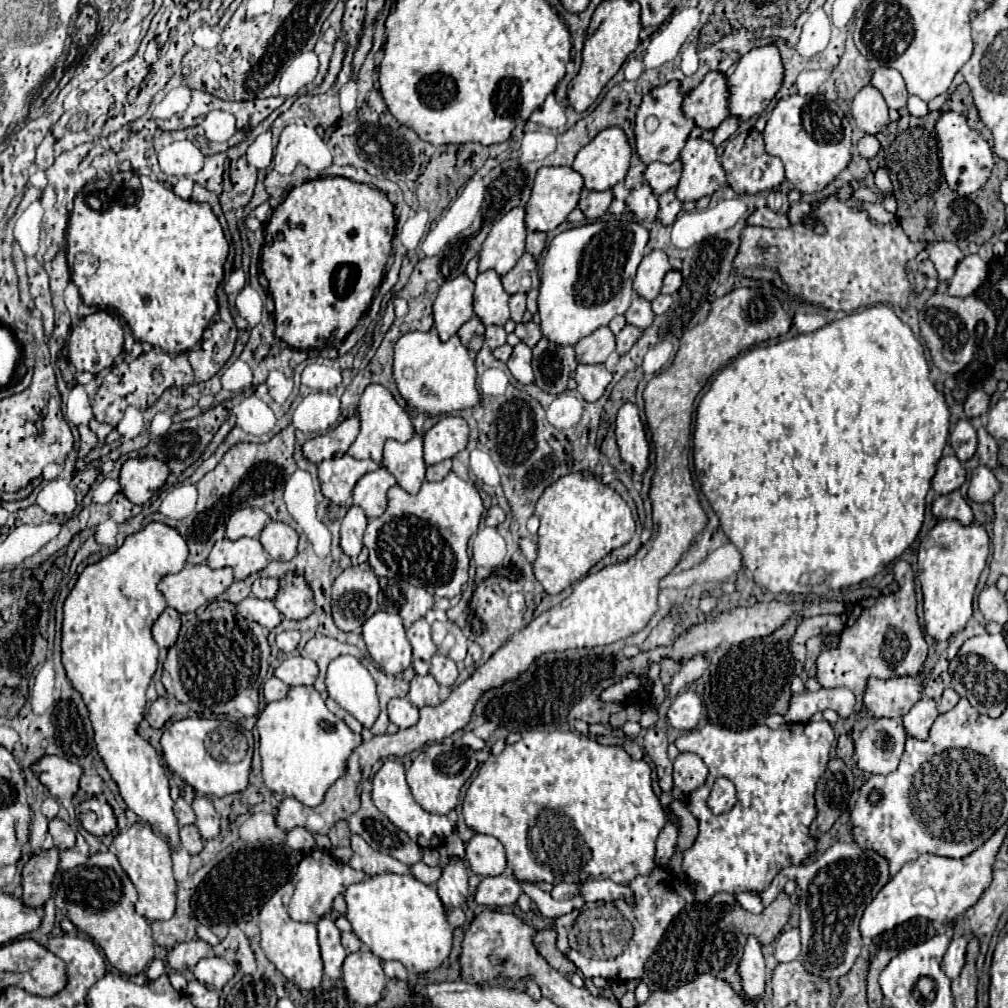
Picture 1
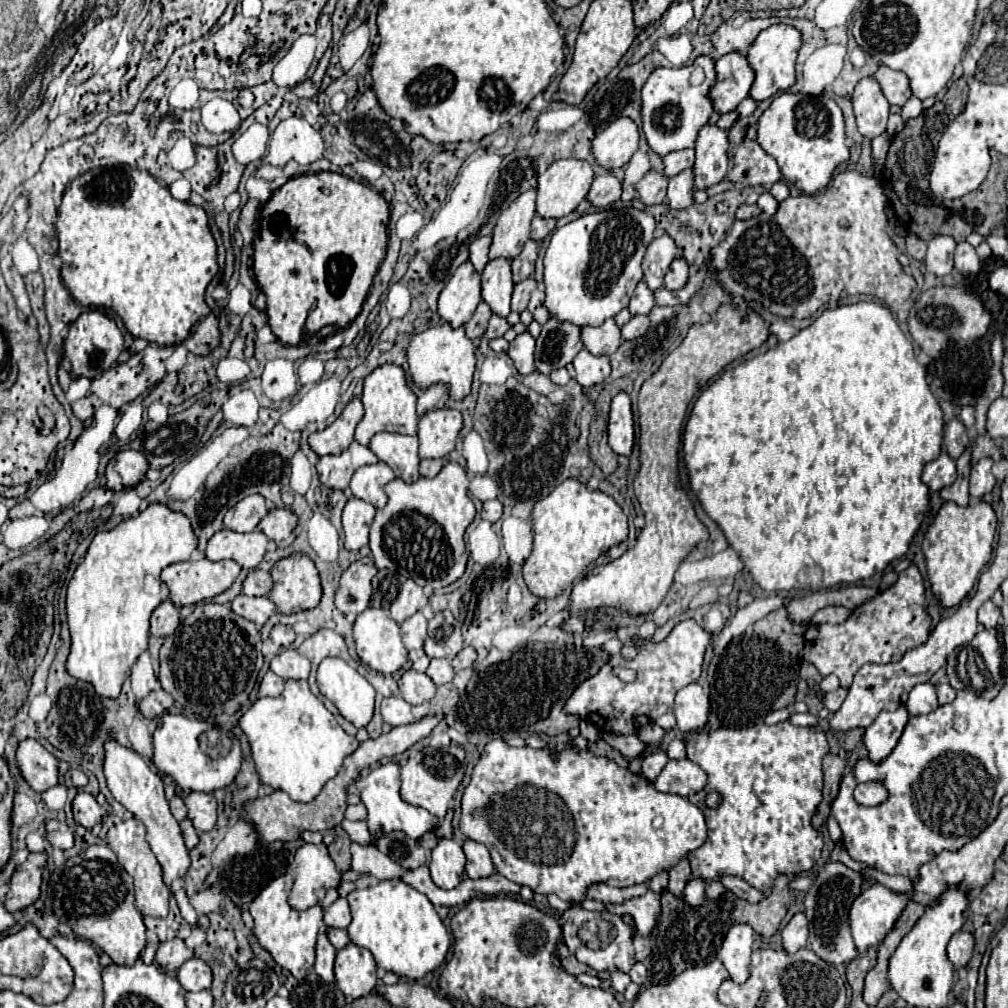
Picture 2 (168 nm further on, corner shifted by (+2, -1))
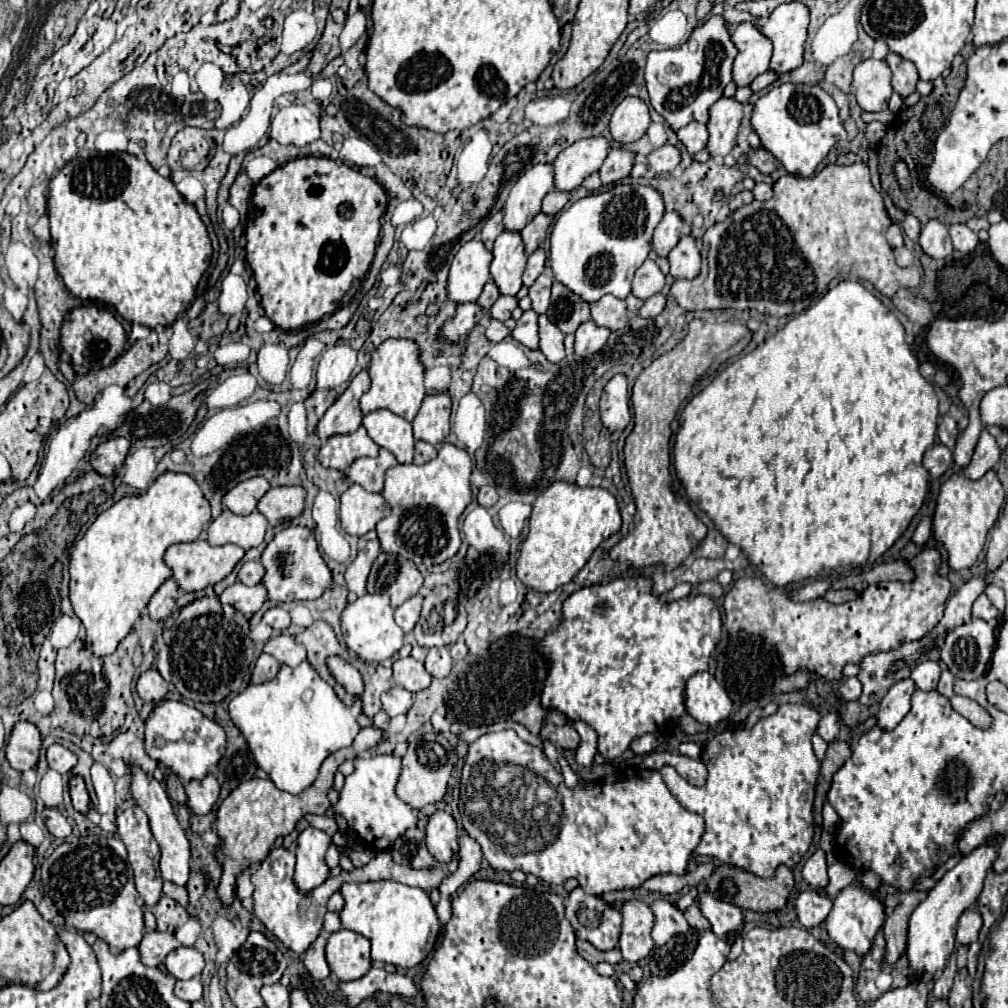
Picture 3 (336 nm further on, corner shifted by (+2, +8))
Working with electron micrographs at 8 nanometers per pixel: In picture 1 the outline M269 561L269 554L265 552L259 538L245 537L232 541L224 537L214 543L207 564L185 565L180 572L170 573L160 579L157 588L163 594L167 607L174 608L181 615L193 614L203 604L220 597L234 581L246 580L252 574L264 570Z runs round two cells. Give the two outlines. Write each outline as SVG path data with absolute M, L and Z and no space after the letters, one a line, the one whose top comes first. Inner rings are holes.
M239 538L216 541L207 558L207 566L213 569L228 567L233 570L235 581L246 580L252 574L268 566L269 554L265 552L259 538Z
M207 564L185 565L180 572L170 573L160 579L157 588L163 594L167 607L174 608L176 612L184 615L193 614L203 604L220 597L234 581L233 570L228 567L213 569Z

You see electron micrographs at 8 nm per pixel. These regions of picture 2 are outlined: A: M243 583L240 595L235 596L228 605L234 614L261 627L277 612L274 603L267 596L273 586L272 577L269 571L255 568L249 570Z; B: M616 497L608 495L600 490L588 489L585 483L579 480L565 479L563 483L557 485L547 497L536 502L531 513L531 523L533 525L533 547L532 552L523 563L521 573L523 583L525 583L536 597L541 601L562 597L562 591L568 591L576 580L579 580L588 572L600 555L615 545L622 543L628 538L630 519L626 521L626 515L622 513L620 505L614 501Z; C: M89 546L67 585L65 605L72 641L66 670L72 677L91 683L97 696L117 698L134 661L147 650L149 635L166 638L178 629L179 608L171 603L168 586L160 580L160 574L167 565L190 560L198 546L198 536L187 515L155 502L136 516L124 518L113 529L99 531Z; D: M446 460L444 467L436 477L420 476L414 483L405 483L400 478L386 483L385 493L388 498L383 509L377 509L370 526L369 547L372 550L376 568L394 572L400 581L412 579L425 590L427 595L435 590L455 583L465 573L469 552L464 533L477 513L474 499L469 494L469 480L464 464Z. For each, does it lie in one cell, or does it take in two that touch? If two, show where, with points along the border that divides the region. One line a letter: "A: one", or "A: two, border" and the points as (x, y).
A: two, border (242, 592), (249, 596), (266, 596)
B: one
C: two, border (168, 598), (151, 613), (148, 622), (148, 632), (150, 634)
D: one

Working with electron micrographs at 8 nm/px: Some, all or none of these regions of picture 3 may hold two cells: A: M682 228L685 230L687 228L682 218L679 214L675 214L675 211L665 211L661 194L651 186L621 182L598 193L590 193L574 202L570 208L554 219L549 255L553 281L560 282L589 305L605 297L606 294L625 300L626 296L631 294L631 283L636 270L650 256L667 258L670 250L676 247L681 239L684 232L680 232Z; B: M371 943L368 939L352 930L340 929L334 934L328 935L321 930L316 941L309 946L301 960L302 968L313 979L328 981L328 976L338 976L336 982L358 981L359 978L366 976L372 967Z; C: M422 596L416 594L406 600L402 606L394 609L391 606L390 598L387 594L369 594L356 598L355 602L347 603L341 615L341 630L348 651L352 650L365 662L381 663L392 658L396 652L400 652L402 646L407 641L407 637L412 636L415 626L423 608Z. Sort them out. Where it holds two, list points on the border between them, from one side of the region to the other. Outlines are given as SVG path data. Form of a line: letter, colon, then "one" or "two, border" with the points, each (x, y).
A: two, border (665, 211), (651, 235), (650, 252), (652, 255)
B: two, border (329, 935), (324, 953), (332, 975)
C: two, border (395, 609), (393, 611), (395, 623), (407, 636)

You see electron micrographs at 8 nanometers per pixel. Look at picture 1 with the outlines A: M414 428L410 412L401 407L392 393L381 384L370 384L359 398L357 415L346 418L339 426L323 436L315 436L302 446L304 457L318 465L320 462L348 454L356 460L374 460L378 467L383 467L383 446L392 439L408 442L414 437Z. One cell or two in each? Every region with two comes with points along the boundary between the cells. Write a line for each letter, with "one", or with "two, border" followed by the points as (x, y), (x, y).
A: two, border (357, 415), (359, 430), (355, 439), (349, 445), (347, 452)

